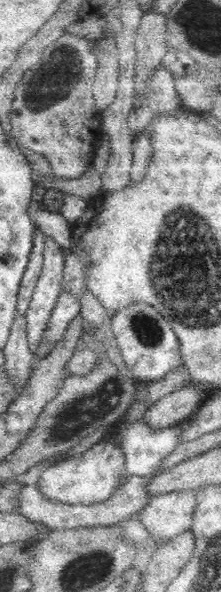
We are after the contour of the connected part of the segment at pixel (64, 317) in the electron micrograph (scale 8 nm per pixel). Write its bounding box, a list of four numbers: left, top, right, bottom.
[44,290,81,342]

